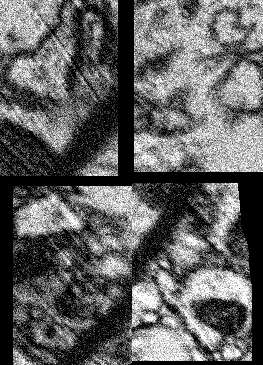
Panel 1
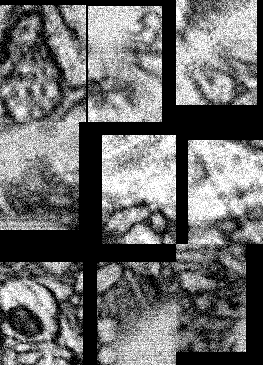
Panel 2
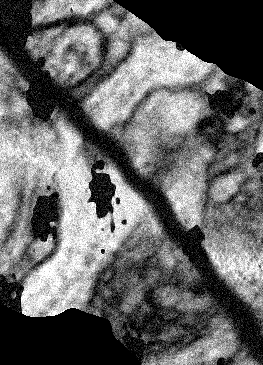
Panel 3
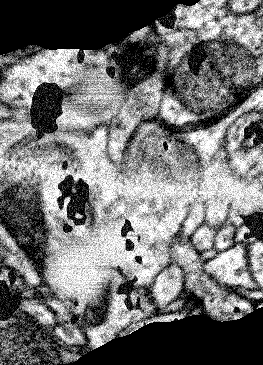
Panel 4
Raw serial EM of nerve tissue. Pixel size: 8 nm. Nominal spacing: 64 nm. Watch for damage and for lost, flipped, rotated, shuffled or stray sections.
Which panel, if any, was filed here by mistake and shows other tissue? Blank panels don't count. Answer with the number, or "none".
4

